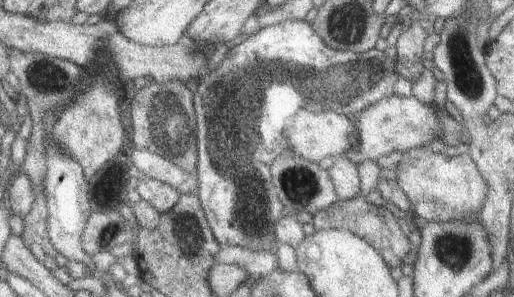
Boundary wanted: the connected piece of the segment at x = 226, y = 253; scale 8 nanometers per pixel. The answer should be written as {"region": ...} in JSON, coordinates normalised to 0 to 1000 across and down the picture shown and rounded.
{"region":[[[432,825],[418,855],[420,886],[463,892],[471,899],[490,939],[504,936],[529,916],[541,899],[535,845],[492,845],[475,832]]]}

